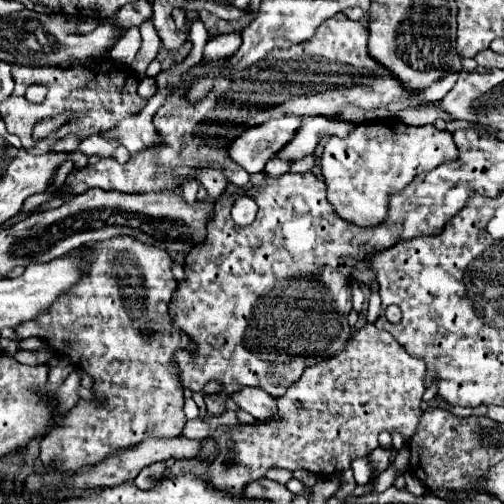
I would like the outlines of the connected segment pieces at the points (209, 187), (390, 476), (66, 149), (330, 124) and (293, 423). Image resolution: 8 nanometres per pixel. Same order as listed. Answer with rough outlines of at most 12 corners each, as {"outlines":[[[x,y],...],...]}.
{"outlines":[[[220,167],[200,169],[198,181],[212,199],[222,195],[226,177]],[[394,465],[382,471],[374,491],[386,491],[394,485],[400,469]],[[66,135],[48,153],[74,153],[84,137]],[[322,115],[306,117],[278,153],[302,159],[332,135],[346,137],[354,123]],[[364,325],[276,399],[212,431],[210,485],[342,473],[410,439],[426,365]]]}

